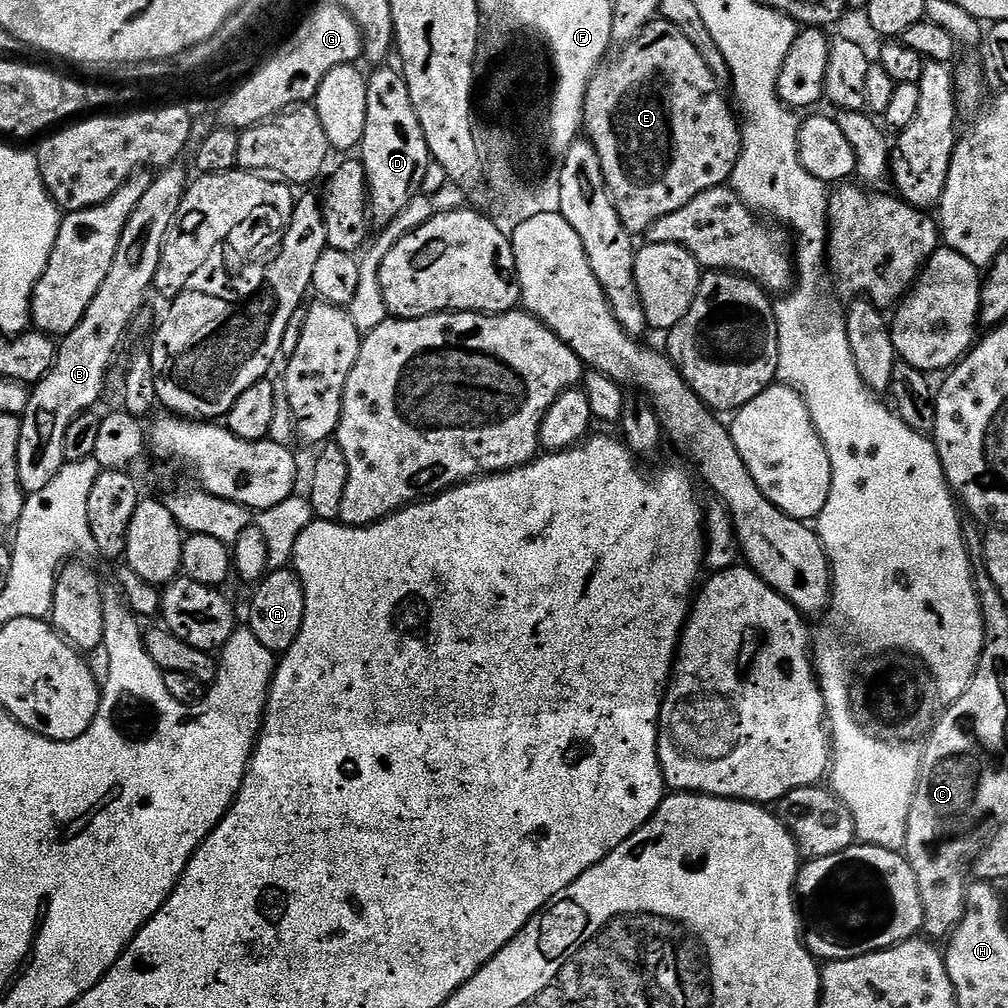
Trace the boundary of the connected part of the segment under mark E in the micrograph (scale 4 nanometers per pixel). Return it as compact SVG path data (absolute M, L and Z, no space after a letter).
M657 18L642 30L642 34L638 34L638 38L628 41L619 51L616 60L609 59L603 67L592 75L592 81L586 90L586 98L584 99L583 131L598 154L602 174L606 178L606 186L610 190L612 201L618 210L618 218L622 218L622 226L627 232L644 234L647 233L648 228L655 220L678 210L682 206L686 206L686 202L698 198L698 194L702 194L711 188L727 185L732 179L732 171L734 166L738 166L738 158L744 149L744 134L737 113L736 116L732 113L733 105L730 100L730 105L728 105L727 98L720 93L722 84L716 80L710 67L706 66L706 62L702 60L698 50L694 48L690 39L682 34L682 30L678 26L672 25L663 18Z

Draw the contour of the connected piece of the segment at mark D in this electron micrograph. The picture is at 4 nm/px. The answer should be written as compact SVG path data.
M389 66L375 69L373 76L367 77L366 130L358 149L359 159L364 162L368 175L370 212L380 222L392 220L402 210L406 202L421 191L428 176L430 153L422 122L414 110L410 90L404 81L403 71L396 72Z

